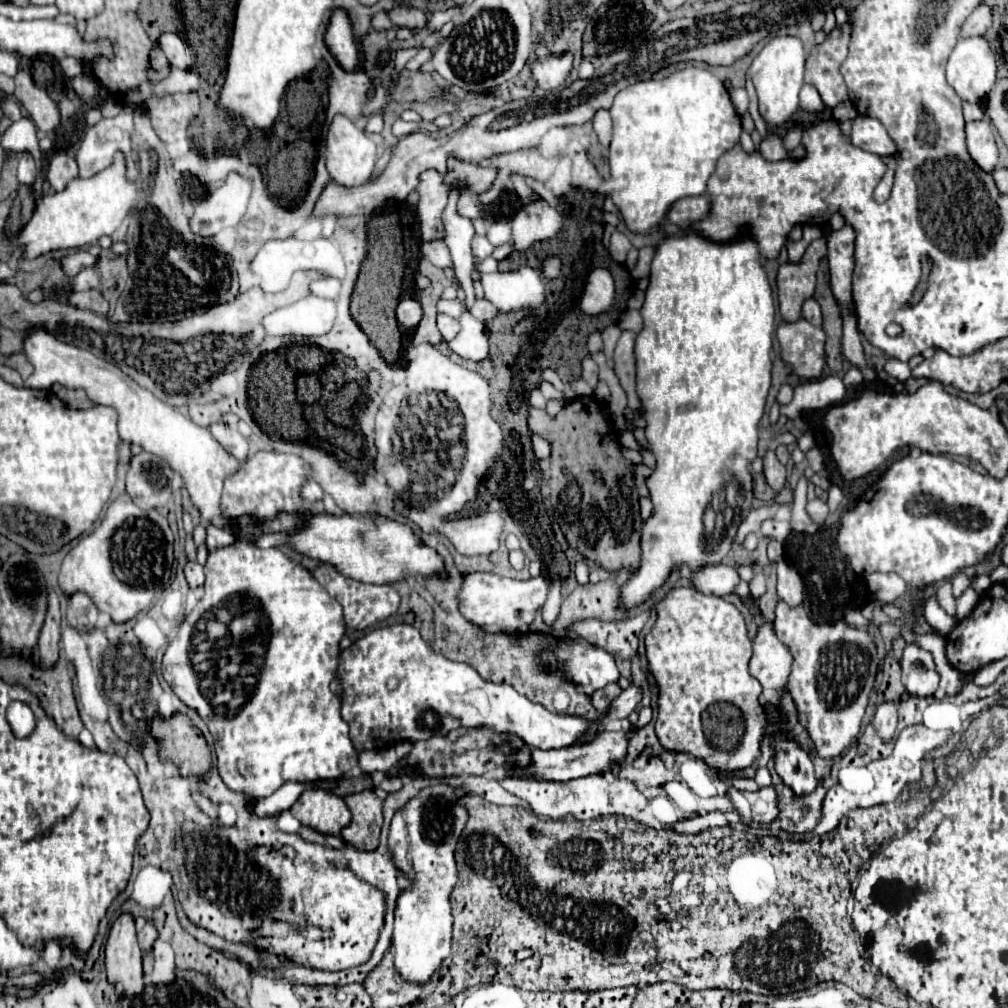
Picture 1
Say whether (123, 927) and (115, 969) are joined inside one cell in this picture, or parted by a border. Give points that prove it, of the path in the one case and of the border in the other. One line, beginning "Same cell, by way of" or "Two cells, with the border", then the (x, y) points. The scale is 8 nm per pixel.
Same cell, by way of (128, 950)

